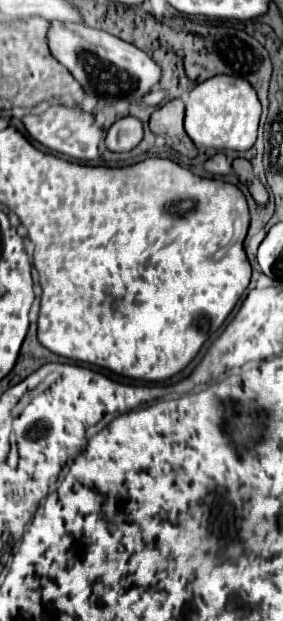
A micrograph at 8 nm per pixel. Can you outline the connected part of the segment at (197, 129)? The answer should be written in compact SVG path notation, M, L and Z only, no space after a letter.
M216 75L200 85L196 85L186 97L186 133L196 143L196 147L208 149L232 149L248 151L256 143L260 121L260 101L254 87L232 75Z

